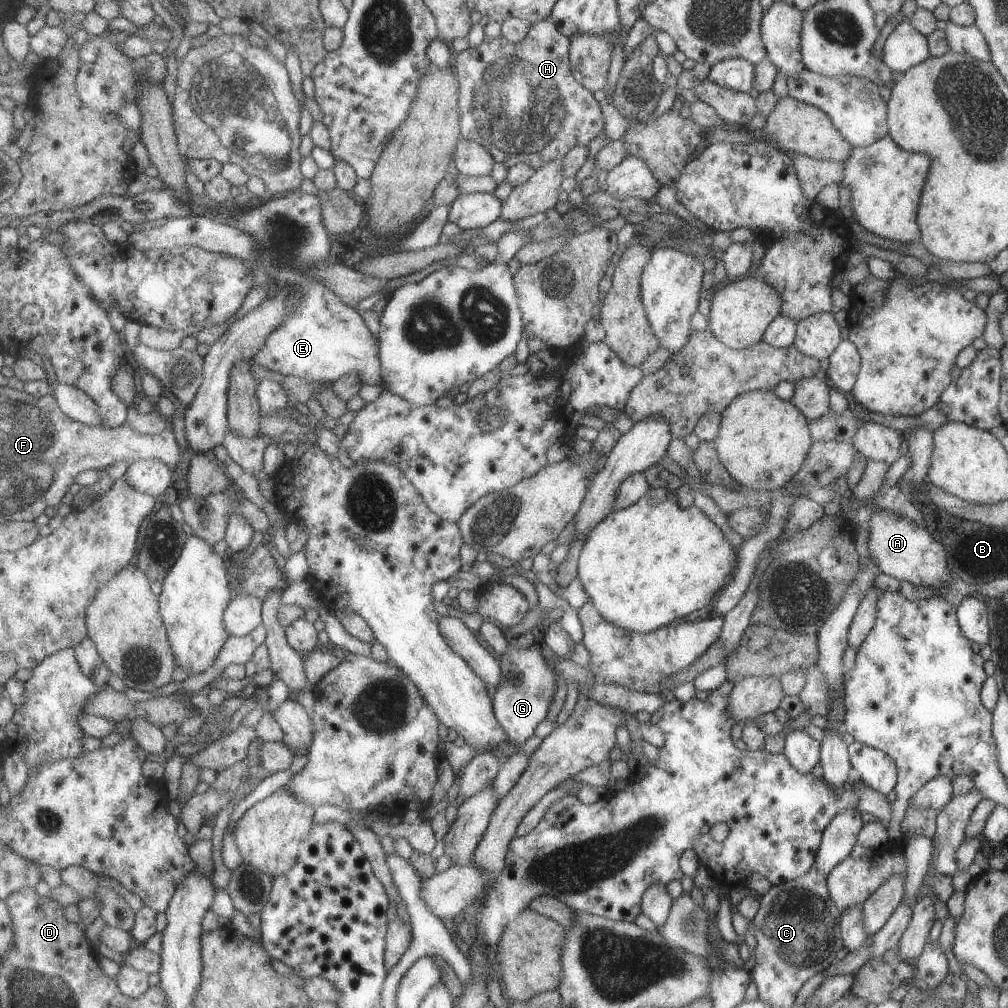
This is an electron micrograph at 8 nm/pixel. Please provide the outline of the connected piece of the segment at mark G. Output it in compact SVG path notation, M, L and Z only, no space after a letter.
M512 640L510 650L499 657L505 679L495 694L495 709L500 722L509 734L513 748L514 744L523 745L536 735L538 727L547 720L550 708L558 696L558 688L560 688L558 680L561 675L556 668L556 662L548 660L544 648L536 642L527 646L519 640Z

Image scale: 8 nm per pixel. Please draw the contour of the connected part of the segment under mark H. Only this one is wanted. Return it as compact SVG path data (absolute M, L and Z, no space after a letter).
M550 18L533 25L526 38L519 43L511 42L503 36L498 38L486 37L479 47L470 47L457 54L454 66L456 66L459 79L461 80L461 111L463 112L464 138L488 147L488 150L496 157L497 162L504 165L507 169L514 168L519 164L527 164L538 170L549 162L564 160L571 153L572 149L580 145L588 145L592 138L602 134L602 128L604 128L602 110L600 110L600 104L594 98L594 93L590 92L575 75L573 60L571 59L572 43L572 39L567 34L564 34L563 30L560 30L560 27L556 26L556 23Z

